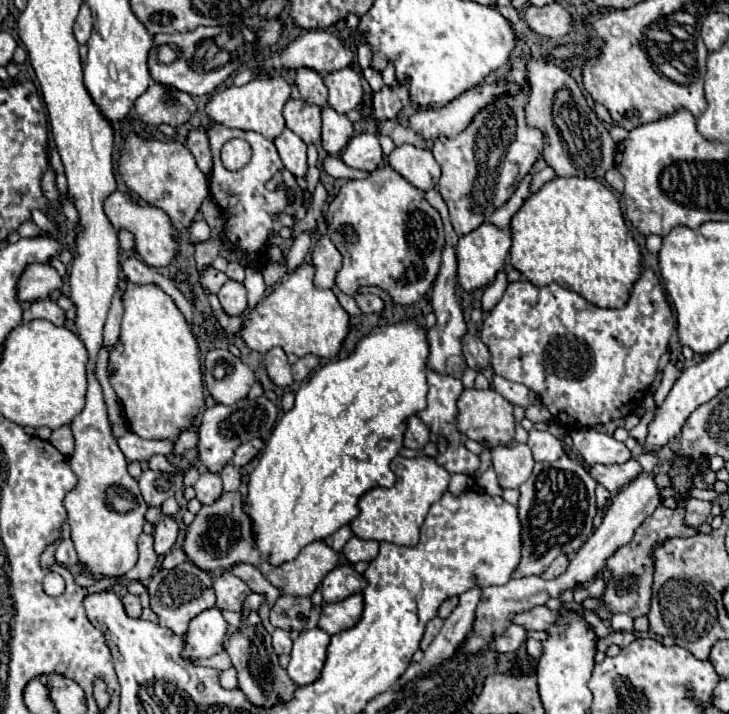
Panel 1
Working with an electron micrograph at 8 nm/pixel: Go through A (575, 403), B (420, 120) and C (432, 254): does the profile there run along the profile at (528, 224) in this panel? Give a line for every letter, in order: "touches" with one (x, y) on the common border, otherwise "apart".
A: touches (582, 295)
B: apart
C: apart

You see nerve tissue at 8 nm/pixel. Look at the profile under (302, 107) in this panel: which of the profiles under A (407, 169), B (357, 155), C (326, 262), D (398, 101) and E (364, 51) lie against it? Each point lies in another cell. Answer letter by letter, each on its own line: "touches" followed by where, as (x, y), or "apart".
A: apart
B: apart
C: apart
D: apart
E: apart

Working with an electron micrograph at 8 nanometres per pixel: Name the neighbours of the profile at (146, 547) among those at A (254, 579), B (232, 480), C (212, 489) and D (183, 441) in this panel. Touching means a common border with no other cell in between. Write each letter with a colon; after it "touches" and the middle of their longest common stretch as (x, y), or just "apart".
A: apart
B: apart
C: apart
D: apart

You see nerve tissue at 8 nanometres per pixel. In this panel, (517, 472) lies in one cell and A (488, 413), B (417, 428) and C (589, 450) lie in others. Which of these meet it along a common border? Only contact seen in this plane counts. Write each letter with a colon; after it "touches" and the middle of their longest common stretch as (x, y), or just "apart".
A: touches (499, 444)
B: apart
C: apart

